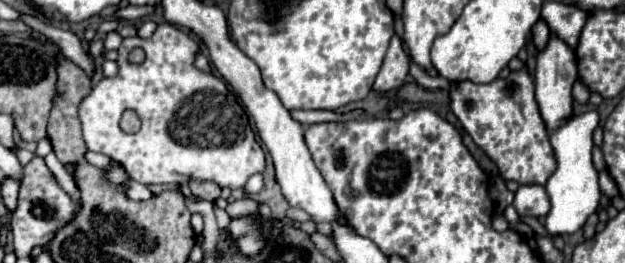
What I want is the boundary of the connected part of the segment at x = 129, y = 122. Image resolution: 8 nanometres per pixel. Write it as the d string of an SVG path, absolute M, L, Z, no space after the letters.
M134 110L124 112L124 120L122 120L122 130L124 132L136 132L140 128L140 118Z

